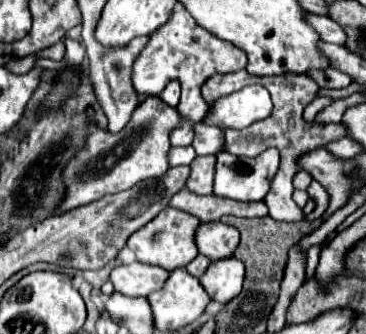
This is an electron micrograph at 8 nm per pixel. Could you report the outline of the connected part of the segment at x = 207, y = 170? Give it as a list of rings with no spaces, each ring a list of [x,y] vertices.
[[[197,156],[191,162],[191,176],[187,180],[187,188],[197,194],[211,194],[213,192],[213,178],[215,178],[215,156]]]

